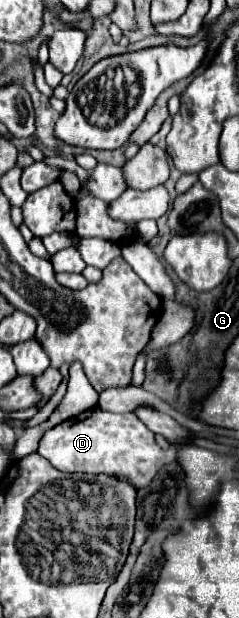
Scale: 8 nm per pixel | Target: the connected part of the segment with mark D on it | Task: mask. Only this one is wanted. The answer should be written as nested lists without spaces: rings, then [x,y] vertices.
[[[101,408],[85,410],[81,416],[69,418],[47,430],[39,440],[39,454],[63,472],[105,472],[127,478],[135,488],[147,486],[157,470],[176,457],[179,448],[170,445],[163,450],[155,442],[155,434],[135,414],[113,414]]]

